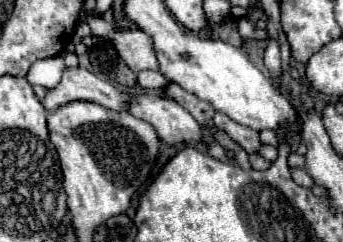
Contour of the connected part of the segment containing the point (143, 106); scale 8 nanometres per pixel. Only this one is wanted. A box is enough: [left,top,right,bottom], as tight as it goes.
[128,94,202,146]

